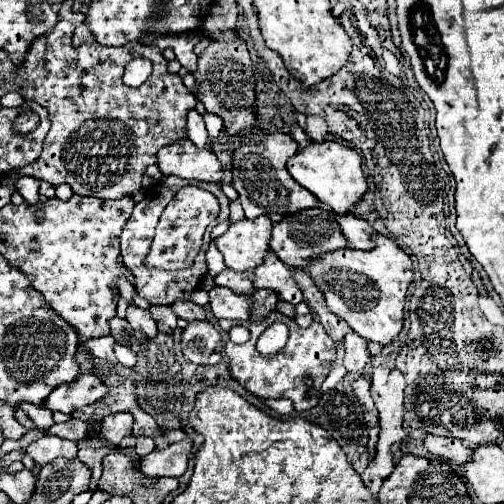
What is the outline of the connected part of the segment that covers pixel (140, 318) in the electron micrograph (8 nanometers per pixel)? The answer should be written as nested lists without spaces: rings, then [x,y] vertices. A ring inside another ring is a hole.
[[[129,306],[125,320],[127,320],[135,330],[143,332],[147,338],[155,338],[155,336],[157,336],[157,324],[155,324],[155,320],[149,316],[147,310],[137,308],[137,306]]]

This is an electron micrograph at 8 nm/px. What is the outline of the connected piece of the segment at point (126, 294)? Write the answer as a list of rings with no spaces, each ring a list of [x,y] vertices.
[[[121,276],[121,278],[117,280],[117,288],[119,288],[119,292],[121,292],[121,298],[125,298],[129,304],[133,304],[135,288],[133,288],[133,284],[131,284],[125,276]]]

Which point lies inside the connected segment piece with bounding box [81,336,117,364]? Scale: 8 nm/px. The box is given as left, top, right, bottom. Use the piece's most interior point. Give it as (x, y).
(102, 347)

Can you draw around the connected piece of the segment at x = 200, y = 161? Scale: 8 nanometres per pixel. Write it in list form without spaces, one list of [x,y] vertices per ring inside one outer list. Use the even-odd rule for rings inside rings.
[[[189,138],[163,146],[157,152],[163,176],[179,176],[189,180],[221,180],[221,162],[209,148],[197,148]]]

